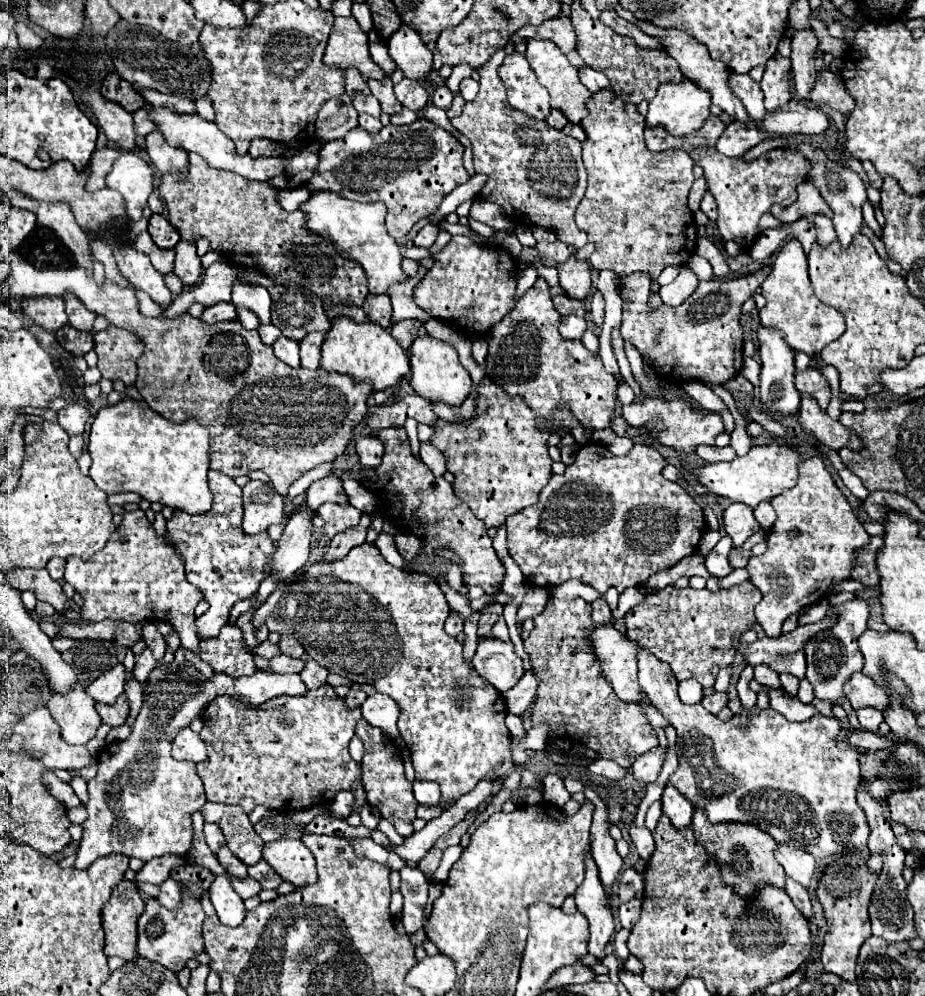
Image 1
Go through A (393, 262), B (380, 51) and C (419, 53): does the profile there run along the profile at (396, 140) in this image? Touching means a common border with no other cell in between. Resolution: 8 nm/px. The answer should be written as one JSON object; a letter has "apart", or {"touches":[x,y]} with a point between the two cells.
{"A":{"touches":[362,202]},"B":"apart","C":"apart"}

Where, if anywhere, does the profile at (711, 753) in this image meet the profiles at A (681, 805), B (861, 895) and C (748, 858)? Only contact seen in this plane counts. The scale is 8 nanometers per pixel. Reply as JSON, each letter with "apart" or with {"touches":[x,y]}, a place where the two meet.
{"A":{"touches":[681,793]},"B":{"touches":[845,854]},"C":{"touches":[736,822]}}

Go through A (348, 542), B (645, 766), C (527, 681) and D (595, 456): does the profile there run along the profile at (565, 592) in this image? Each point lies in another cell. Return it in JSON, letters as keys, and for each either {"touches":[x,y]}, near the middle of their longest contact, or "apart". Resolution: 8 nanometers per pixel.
{"A":"apart","B":"apart","C":"apart","D":{"touches":[578,579]}}

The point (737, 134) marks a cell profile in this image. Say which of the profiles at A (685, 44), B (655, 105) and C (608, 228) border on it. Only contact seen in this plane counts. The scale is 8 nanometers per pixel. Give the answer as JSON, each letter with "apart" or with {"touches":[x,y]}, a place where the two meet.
{"A":{"touches":[741,122]},"B":"apart","C":"apart"}

